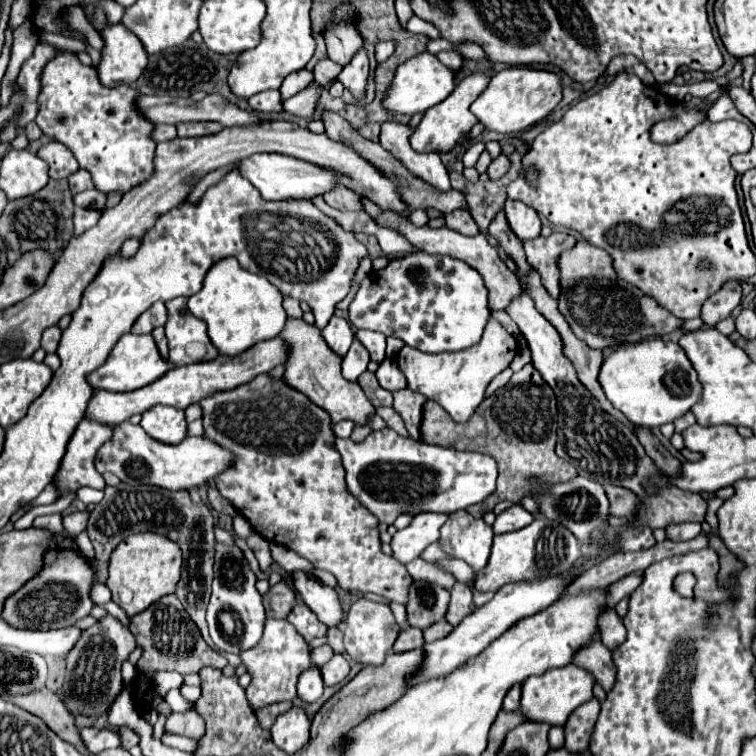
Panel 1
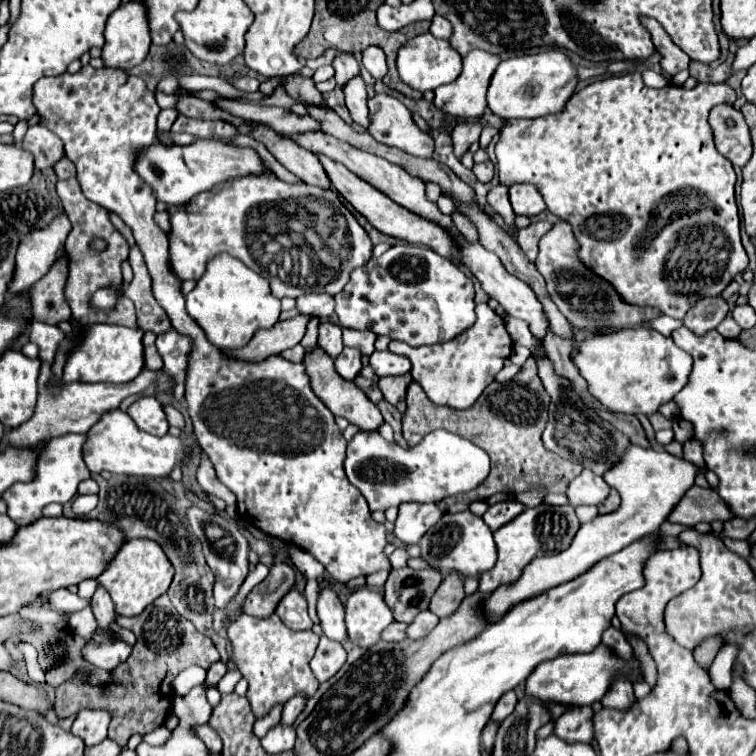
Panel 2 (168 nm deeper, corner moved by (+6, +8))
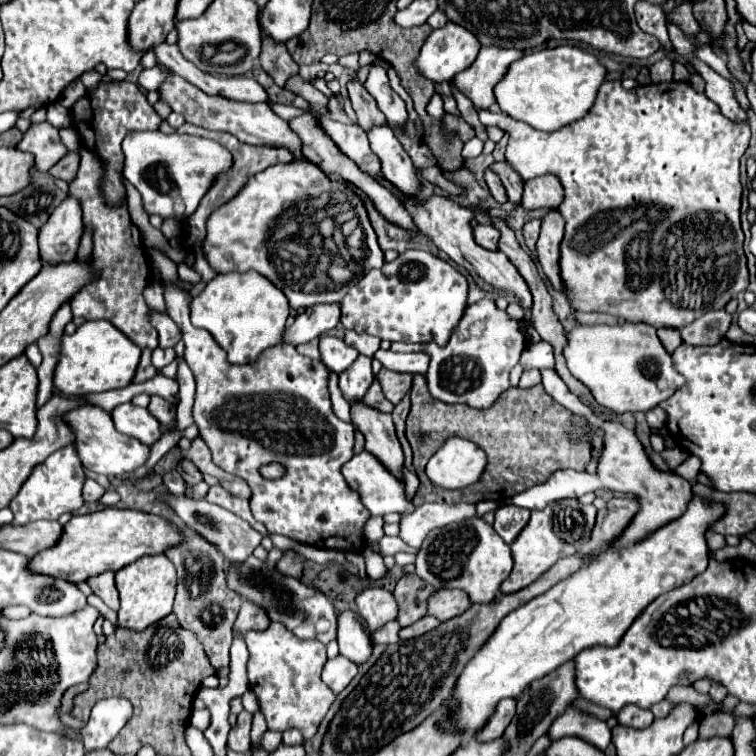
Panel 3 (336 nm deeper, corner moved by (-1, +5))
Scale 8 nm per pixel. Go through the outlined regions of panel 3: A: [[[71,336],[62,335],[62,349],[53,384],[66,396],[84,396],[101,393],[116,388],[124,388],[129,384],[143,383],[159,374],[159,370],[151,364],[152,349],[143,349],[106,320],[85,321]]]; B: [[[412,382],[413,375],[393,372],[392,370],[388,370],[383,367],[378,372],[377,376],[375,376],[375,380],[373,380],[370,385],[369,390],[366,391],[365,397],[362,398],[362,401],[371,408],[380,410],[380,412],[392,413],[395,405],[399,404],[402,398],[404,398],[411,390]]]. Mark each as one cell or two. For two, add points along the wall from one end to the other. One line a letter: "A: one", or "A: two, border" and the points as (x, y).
A: two, border (143, 349), (140, 352), (133, 381)
B: two, border (375, 379), (380, 384), (383, 395), (391, 403), (395, 404)

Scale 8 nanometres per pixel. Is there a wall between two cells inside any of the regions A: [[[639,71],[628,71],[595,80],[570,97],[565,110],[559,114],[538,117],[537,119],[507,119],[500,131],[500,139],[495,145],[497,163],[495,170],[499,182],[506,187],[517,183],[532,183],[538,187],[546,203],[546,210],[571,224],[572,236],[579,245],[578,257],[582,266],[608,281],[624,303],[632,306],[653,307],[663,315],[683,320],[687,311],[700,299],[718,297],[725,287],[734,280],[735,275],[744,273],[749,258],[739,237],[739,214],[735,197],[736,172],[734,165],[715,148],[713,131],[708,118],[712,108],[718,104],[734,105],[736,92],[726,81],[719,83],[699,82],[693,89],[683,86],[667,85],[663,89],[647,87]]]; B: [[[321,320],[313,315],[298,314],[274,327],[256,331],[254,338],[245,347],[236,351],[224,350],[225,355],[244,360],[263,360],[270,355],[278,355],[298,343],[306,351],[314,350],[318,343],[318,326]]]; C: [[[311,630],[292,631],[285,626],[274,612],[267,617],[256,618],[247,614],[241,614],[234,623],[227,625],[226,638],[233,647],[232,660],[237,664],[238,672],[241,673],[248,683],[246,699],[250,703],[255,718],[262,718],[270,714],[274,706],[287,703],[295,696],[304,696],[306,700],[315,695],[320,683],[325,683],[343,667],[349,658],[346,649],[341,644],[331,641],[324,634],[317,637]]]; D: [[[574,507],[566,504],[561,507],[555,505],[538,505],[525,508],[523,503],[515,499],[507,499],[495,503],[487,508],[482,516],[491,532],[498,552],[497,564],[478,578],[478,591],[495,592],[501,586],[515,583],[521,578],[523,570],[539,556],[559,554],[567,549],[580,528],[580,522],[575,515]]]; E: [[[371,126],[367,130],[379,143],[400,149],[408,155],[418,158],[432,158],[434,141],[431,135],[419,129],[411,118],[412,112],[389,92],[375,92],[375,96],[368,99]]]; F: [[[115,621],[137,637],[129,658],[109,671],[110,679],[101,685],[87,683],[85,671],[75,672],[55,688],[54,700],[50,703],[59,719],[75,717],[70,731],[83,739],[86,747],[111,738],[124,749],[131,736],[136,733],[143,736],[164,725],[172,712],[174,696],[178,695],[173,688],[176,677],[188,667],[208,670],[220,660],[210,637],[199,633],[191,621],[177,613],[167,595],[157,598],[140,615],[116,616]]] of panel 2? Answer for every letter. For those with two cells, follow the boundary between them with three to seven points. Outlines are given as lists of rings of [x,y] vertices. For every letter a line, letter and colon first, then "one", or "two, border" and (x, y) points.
A: one
B: two, border (314, 316), (307, 323), (299, 342)
C: two, border (320, 638), (309, 662), (309, 668), (319, 683)
D: two, border (525, 510), (509, 522), (493, 532)
E: one
F: two, border (75, 717), (83, 708), (105, 707), (111, 714), (107, 727), (108, 737)

